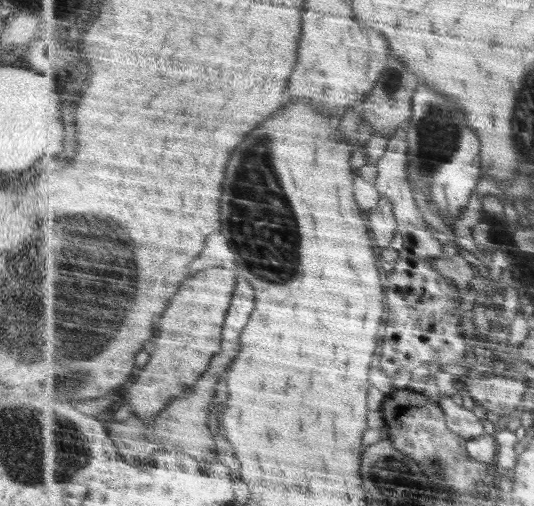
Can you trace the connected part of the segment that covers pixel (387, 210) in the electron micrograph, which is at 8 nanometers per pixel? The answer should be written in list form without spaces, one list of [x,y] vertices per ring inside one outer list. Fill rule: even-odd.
[[[382,196],[380,205],[368,212],[368,219],[371,223],[371,231],[374,232],[375,243],[384,247],[392,247],[396,233],[399,231],[399,223],[396,219],[393,201]]]

